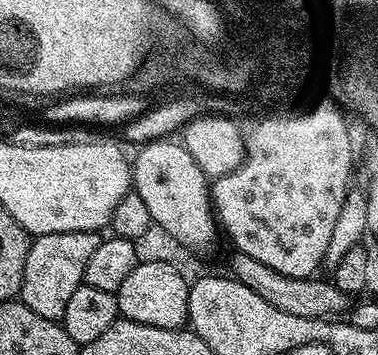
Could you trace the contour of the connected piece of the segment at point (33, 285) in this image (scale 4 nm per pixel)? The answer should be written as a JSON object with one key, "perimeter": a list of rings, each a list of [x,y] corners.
{"perimeter":[[[93,230],[38,235],[25,256],[25,276],[21,280],[18,297],[33,308],[37,316],[45,316],[45,320],[54,322],[62,320],[73,292],[84,285],[85,264],[89,264],[89,256],[93,256],[100,241],[100,235]]]}

